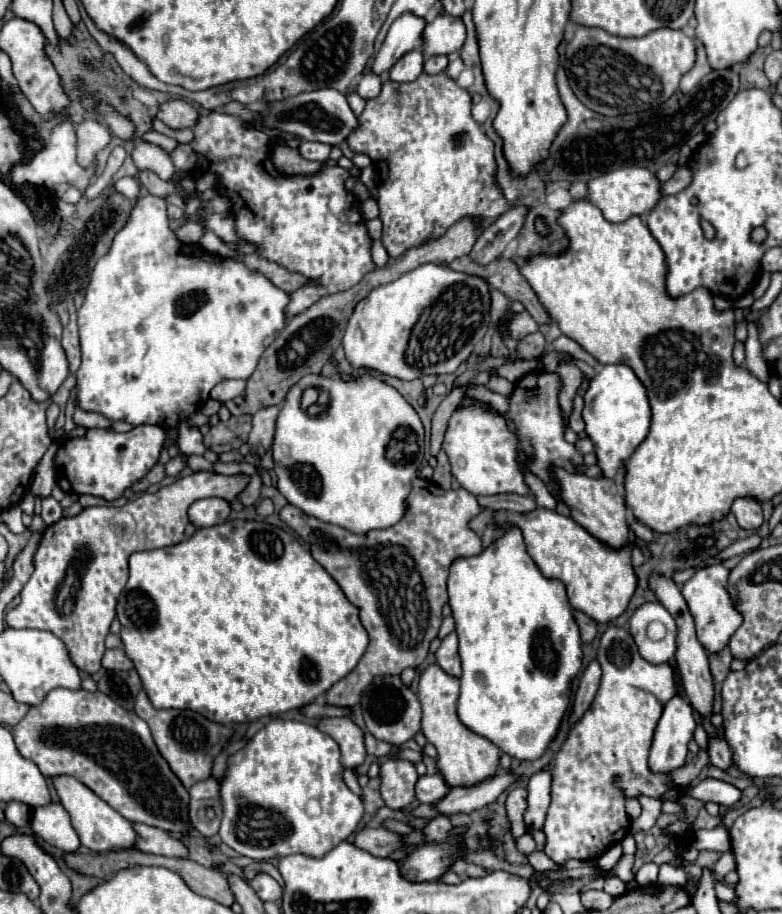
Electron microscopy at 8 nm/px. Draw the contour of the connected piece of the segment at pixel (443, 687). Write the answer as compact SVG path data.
M429 665L419 677L419 701L423 707L421 731L429 743L437 749L437 769L449 787L473 787L481 781L495 777L499 769L501 749L489 739L479 737L467 729L457 717L457 699L459 699L459 679L449 677L439 665Z

